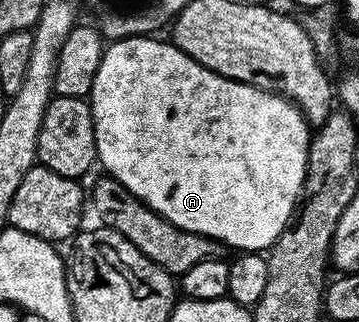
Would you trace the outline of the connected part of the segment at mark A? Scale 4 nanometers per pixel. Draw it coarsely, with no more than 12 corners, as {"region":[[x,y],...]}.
{"region":[[175,44],[103,48],[97,163],[186,231],[263,253],[312,132]]}

